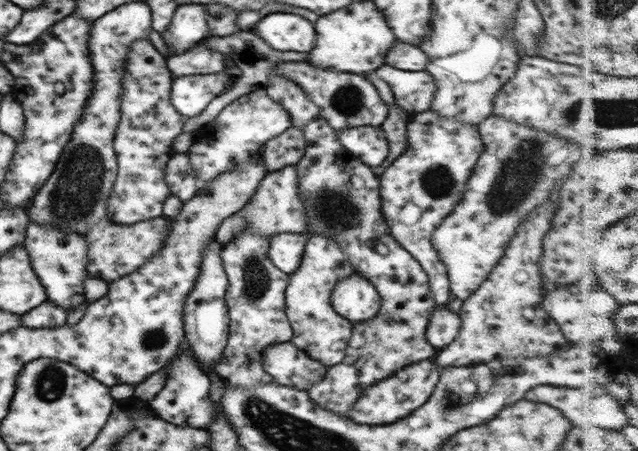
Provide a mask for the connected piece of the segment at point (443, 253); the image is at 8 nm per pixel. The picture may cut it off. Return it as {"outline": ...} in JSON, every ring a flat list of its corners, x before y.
{"outline":[[491,115,478,126,478,132,483,140,484,150,481,152,467,183,462,198,453,211,433,230,431,243,437,250,441,262,445,264,449,285,452,293,460,300,467,300,479,287,480,283,489,277,493,267,505,253,511,238,517,235,518,227,539,204,555,198,556,181,566,179,571,173,573,164,579,158,585,158,585,153,577,144,558,135,539,131,502,117]]}

